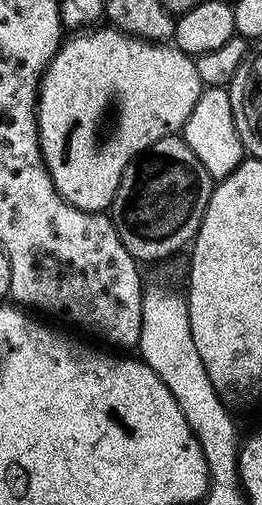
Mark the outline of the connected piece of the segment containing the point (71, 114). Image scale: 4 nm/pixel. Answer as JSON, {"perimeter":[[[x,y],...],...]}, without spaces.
{"perimeter":[[[99,25],[94,29],[84,30],[82,33],[75,33],[71,40],[60,42],[59,52],[51,59],[43,73],[42,80],[37,92],[37,122],[39,124],[39,149],[43,154],[43,164],[47,166],[47,171],[51,175],[51,180],[59,196],[66,203],[72,203],[77,209],[82,211],[94,211],[103,213],[110,208],[117,185],[123,176],[123,168],[128,162],[140,154],[139,147],[139,127],[143,131],[159,131],[164,129],[179,129],[191,116],[191,110],[195,108],[195,102],[199,100],[201,94],[201,84],[195,72],[195,60],[192,56],[180,51],[174,45],[164,45],[161,43],[149,43],[142,39],[137,39],[133,35],[119,31],[110,25]]]}

